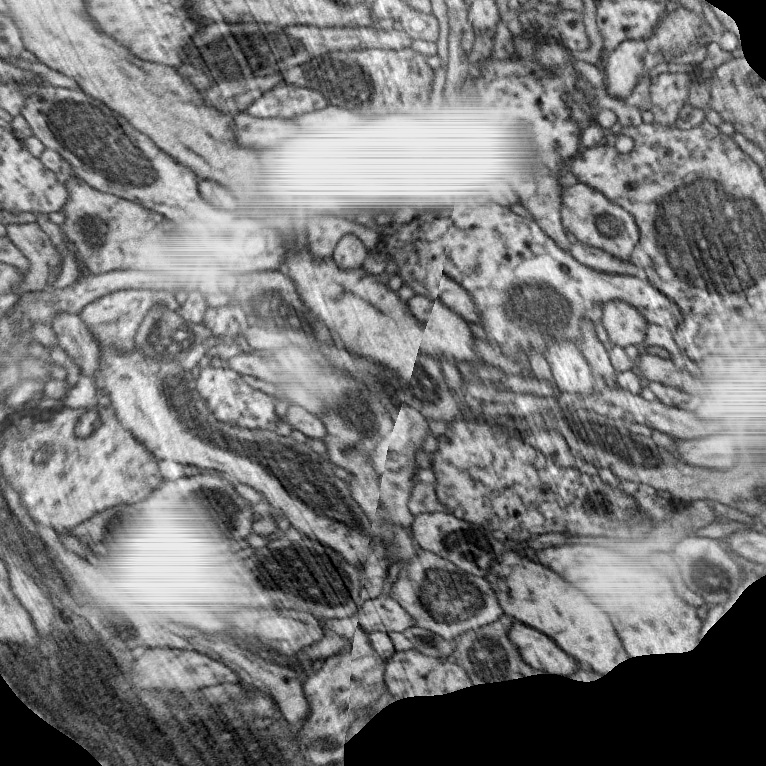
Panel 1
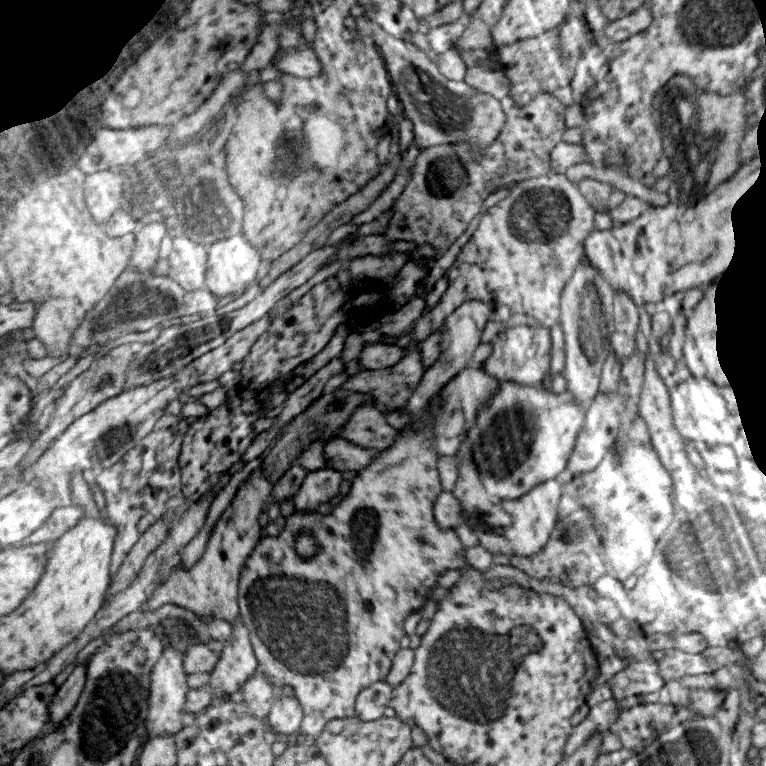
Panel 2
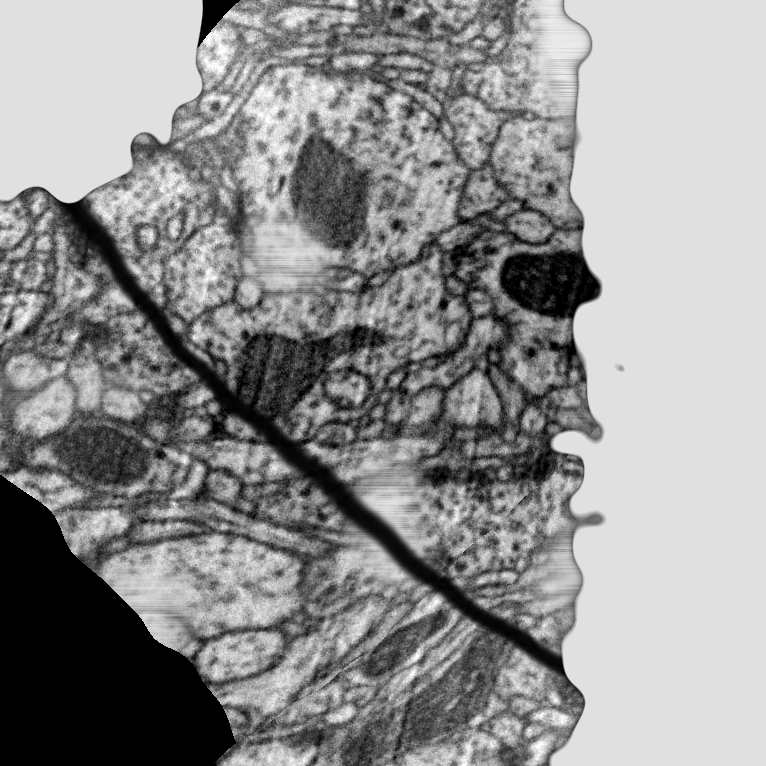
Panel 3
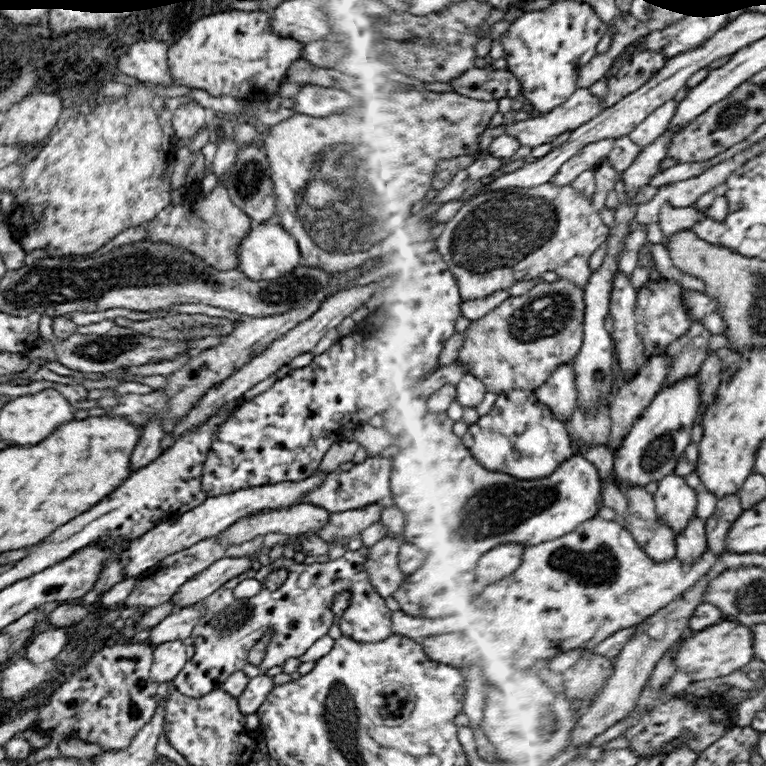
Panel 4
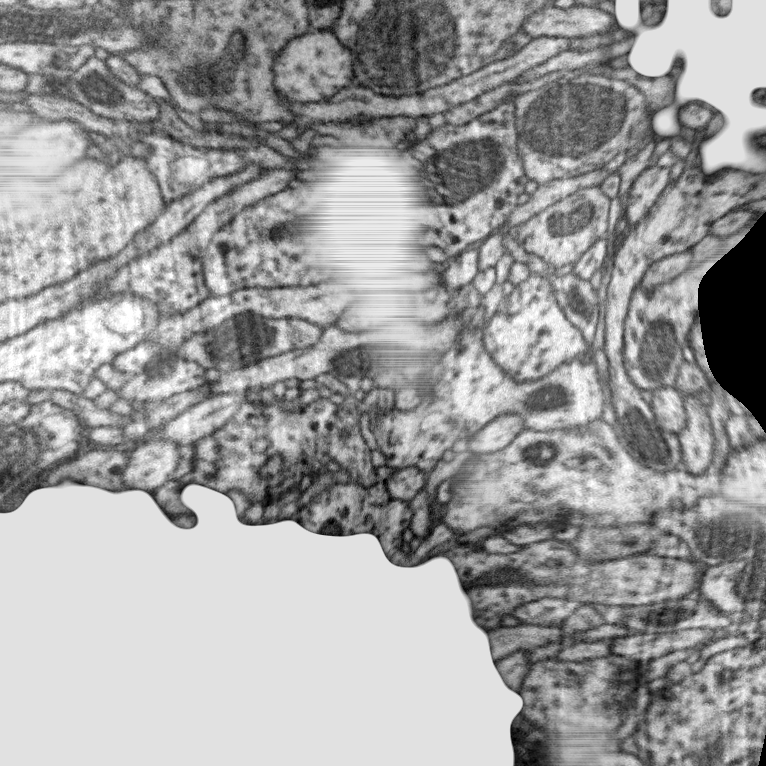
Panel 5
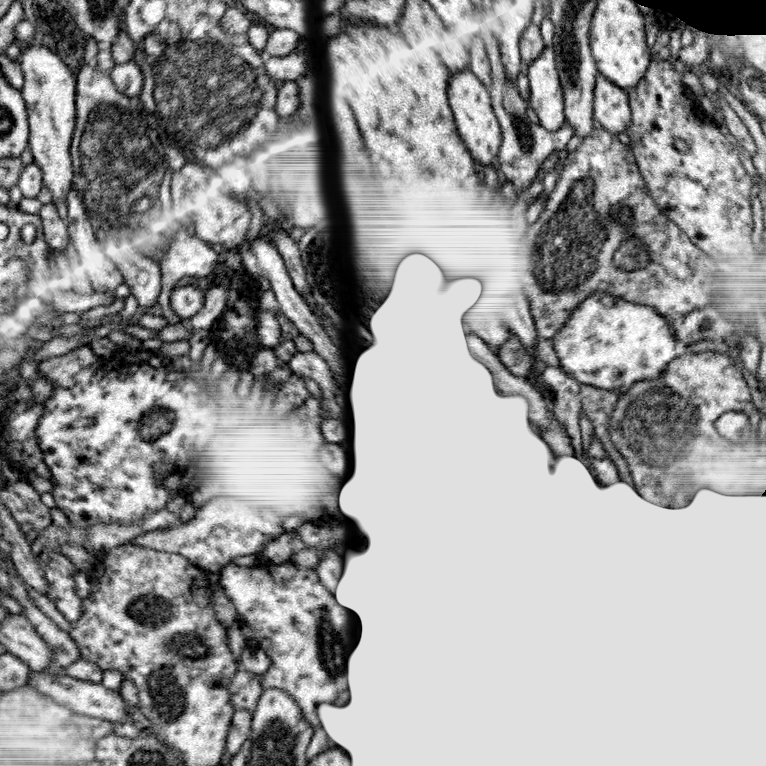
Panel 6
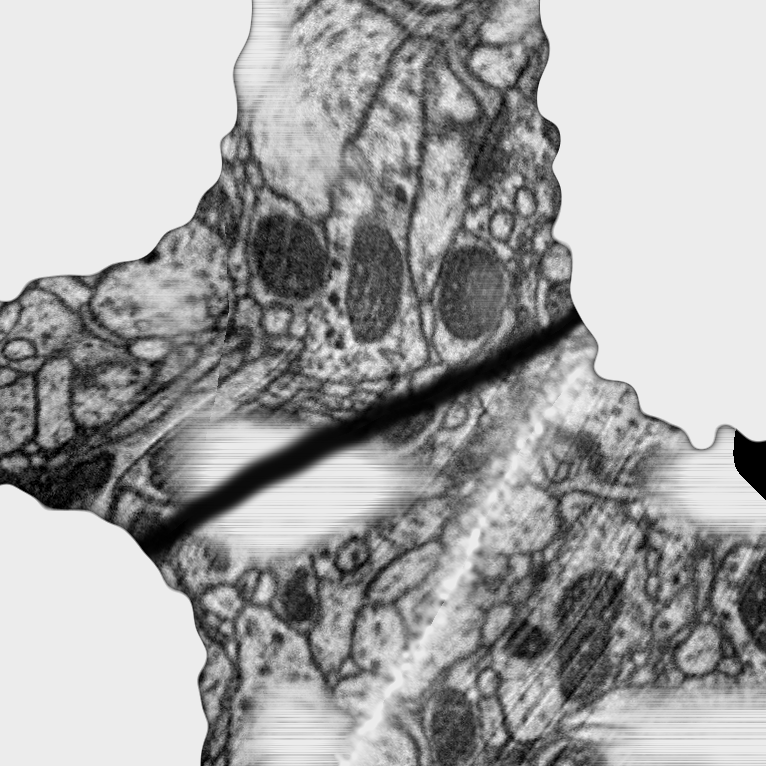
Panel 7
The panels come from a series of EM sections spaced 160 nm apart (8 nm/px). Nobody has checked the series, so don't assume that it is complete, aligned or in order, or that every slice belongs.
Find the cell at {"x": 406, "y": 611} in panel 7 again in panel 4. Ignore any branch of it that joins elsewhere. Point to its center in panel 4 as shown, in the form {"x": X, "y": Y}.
{"x": 569, "y": 594}

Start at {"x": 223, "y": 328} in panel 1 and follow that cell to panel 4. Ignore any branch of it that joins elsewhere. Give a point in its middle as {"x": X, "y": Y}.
{"x": 516, "y": 347}

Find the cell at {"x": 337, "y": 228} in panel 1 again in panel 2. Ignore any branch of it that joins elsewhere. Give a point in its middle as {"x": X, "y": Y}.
{"x": 368, "y": 429}

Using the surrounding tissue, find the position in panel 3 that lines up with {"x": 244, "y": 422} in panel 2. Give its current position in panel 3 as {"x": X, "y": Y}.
{"x": 418, "y": 510}

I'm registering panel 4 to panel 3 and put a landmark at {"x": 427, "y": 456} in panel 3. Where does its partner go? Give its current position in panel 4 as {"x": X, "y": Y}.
{"x": 305, "y": 481}

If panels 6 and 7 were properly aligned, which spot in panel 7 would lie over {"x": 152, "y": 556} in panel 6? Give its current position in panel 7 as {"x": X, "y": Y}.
{"x": 595, "y": 547}

